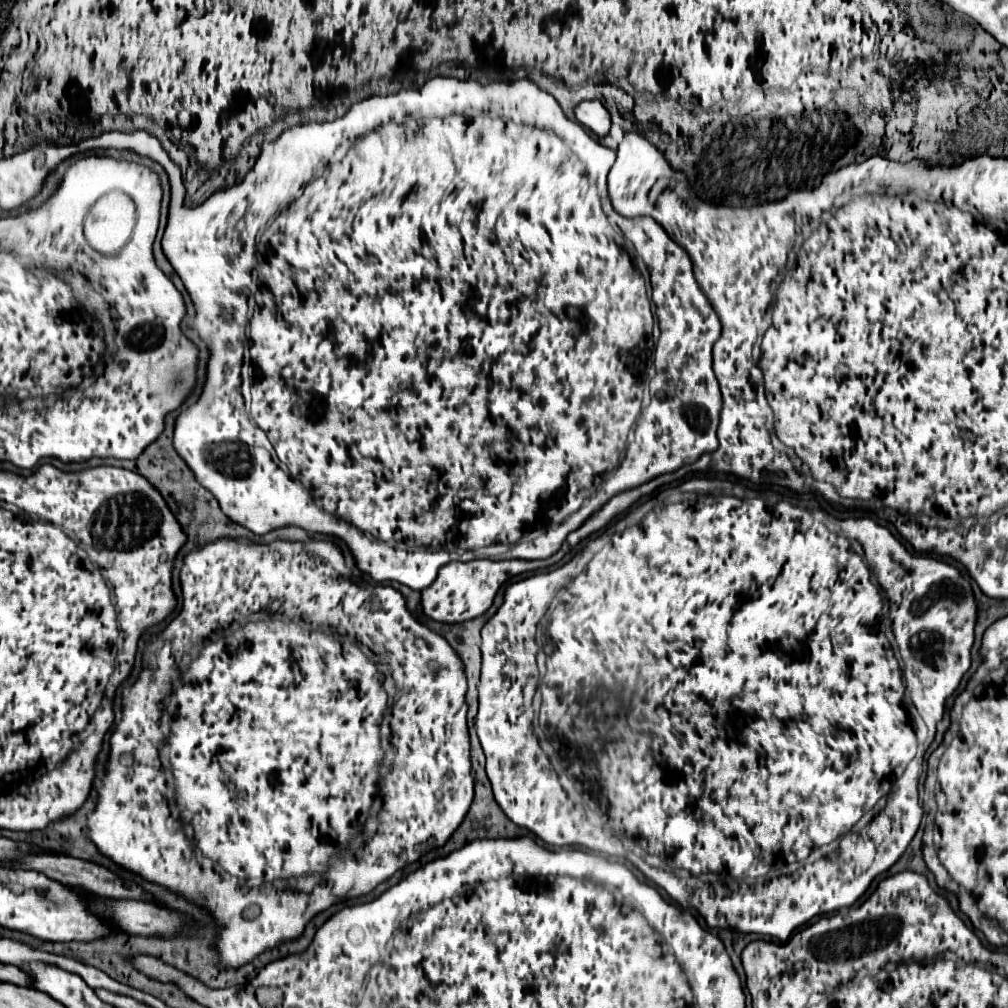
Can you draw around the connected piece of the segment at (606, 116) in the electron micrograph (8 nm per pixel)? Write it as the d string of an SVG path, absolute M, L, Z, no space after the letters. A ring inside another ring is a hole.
M582 101L576 109L576 119L592 129L598 137L604 137L610 131L610 113L606 111L606 107L600 101Z

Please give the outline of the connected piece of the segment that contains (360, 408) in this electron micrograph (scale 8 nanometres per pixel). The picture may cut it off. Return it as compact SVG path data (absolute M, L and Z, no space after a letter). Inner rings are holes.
M434 77L434 79L430 79L430 81L426 81L426 85L424 85L424 87L422 87L422 89L418 89L418 91L400 91L400 93L396 93L396 94L394 94L394 95L393 95L393 94L392 94L392 95L386 95L386 97L382 97L382 95L374 95L374 97L370 97L370 99L364 99L364 101L360 101L360 103L356 103L356 105L352 105L352 107L350 107L350 111L348 111L348 113L346 113L346 115L344 115L344 117L340 117L340 119L334 119L334 121L326 121L326 123L304 123L304 125L298 125L298 127L292 127L292 129L288 129L288 131L284 131L284 133L282 133L282 135L280 135L280 137L278 137L278 139L276 139L276 141L272 141L272 143L264 143L264 145L262 145L262 153L260 153L260 157L258 157L258 159L256 159L256 165L254 165L254 167L252 167L252 169L250 169L250 171L248 171L248 175L246 175L246 177L244 177L244 181L242 181L242 183L238 183L238 185L234 185L234 187L230 187L230 189L226 189L226 191L218 191L218 193L214 193L214 195L212 195L212 197L210 197L210 199L208 199L208 201L204 201L204 203L202 203L202 205L198 205L198 207L186 207L186 205L184 205L184 195L186 195L186 191L184 191L184 189L182 189L182 185L180 185L180 183L178 183L178 181L176 181L176 179L174 179L174 181L172 181L172 183L174 183L174 189L172 189L172 201L170 201L170 215L168 215L168 227L166 227L166 231L164 231L164 237L162 237L162 249L164 249L164 255L166 255L166 257L168 257L168 261L170 261L170 263L172 263L172 267L174 267L174 271L176 271L176 273L178 273L178 275L180 275L180 279L182 279L182 283L184 283L184 287L186 287L186 291L188 291L188 293L190 293L190 297L192 297L192 301L194 301L194 305L196 305L196 317L194 317L194 321L190 321L190 325L192 325L192 329L196 329L196 331L198 331L198 333L200 333L200 337L202 337L202 339L210 339L210 363L208 363L208 381L206 381L206 387L204 387L204 393L202 393L202 397L200 397L200 399L198 399L198 403L194 403L194 405L192 405L192 407L188 407L188 409L186 409L186 411L182 411L182 413L180 413L180 415L178 415L178 419L176 419L176 429L174 429L174 447L176 447L176 449L178 449L178 453L180 453L180 457L182 457L182 459L184 459L184 461L186 461L186 465L188 465L188 467L190 467L190 469L192 469L192 471L194 471L194 475L196 475L196 477L198 477L198 481L200 481L200 485L206 485L206 487L208 487L208 489L210 489L210 491L212 491L212 493L214 493L214 497L216 497L216 499L218 499L218 503L220 503L220 505L222 505L222 511L224 511L224 513L226 513L226 515L228 515L228 517L230 517L230 519L232 519L232 521L236 521L236 523L238 523L238 525L242 525L242 527L246 527L246 529L250 529L250 531L252 531L252 533L256 533L256 535L264 535L264 533L268 533L268 531L272 531L272 529L278 529L278 527L286 527L286 525L296 525L296 527L302 527L302 529L306 529L306 531L312 531L312 533L326 533L326 535L336 535L336 537L340 537L340 539L342 539L342 541L346 541L346 545L348 545L348 547L350 547L350 551L352 551L352 555L354 555L354 559L356 559L356 565L358 565L358 569L360 569L360 571L364 571L364 573L368 573L368 575L370 575L370 577L372 577L372 579L374 579L374 581L398 581L398 583L402 583L402 585L406 585L406 587L410 587L410 589L416 589L416 591L422 591L422 589L426 589L426 587L428 587L428 585L430 585L430 583L432 583L432 581L434 581L434 579L436 579L436 575L438 575L438 569L440 569L440 567L438 567L438 549L450 549L450 547L452 547L452 549L450 549L450 551L454 551L454 547L462 547L462 549L466 549L466 551L474 551L474 549L478 549L478 547L488 547L488 545L496 545L496 543L500 543L500 545L512 545L512 547L510 547L510 549L508 549L508 551L506 551L506 553L504 553L504 555L508 555L508 557L500 557L500 559L546 559L546 557L550 557L550 555L554 555L554 553L556 553L556 551L558 551L558 549L560 549L560 545L562 545L562 541L564 541L564 539L566 539L566 535L568 535L568 533L570 533L570 531L574 531L574 529L576 529L576 527L578 527L578 525L580 525L580 523L578 523L578 519L566 519L566 517L568 517L568 515L572 515L572 513L576 513L576 511L580 511L580 505L582 505L582 503L586 503L586 501L588 501L588 505L582 505L582 523L584 523L584 521L586 521L586 517L590 517L590 515L592 515L592 513L594 513L594 511L596 511L596 509L598 509L598 507L602 507L602 505L604 505L604 503L606 503L606 501L608 501L608 499L610 499L610 497L614 497L614 495L616 495L616 493L620 493L620 491L626 491L626 489L630 489L630 487L638 487L638 485L642 485L642 483L646 483L646 481L650 481L650 479L654 479L654 477L658 477L658 475L664 475L664 473L672 473L672 471L676 471L676 469L680 469L680 467L682 467L682 465L688 465L688 463L694 463L694 461L696 461L696 459L698 459L698 457L700 457L700 455L702 455L702 453L712 453L712 451L714 451L714 449L718 449L718 439L716 439L716 429L718 429L718 417L720 417L720 409L722 409L722 397L720 397L720 387L718 387L718 381L716 381L716 377L714 377L714 371L712 371L712 347L714 347L714 343L716 343L716 341L718 341L718 337L720 337L720 329L722 329L722 325L720 325L720 319L718 319L718 315L716 315L716 311L714 311L714 309L712 309L712 305L710 305L710 301L708 301L708 299L706 299L706 295L704 295L704 293L702 293L702 289L700 289L700 285L698 285L698 281L696 281L696 277L694 277L694 269L692 269L692 261L690 261L690 257L688 257L688 253L686 253L686 251L684 251L684 249L682 249L682 247L680 247L680 245L678 245L678 243L676 243L676 241L672 241L672 239L670 239L670 235L668 235L668 233L666 233L666 231L664 231L664 229L662 229L662 227L660 227L660 225L658 225L658 223L654 223L654 221L652 221L652 219L650 219L650 217L638 217L638 219L628 219L628 218L626 218L626 217L622 217L622 216L621 216L621 215L619 215L619 214L618 214L618 213L614 213L614 209L613 209L613 207L612 207L612 209L604 209L604 207L600 207L600 201L598 201L598 197L594 197L594 195L588 195L588 179L586 179L586 165L584 165L584 163L582 163L582 161L580 161L580 157L578 157L578 153L574 153L574 145L566 145L566 141L562 141L562 137L558 137L558 133L554 133L554 129L542 129L542 125L526 125L526 123L514 123L514 121L502 121L502 119L508 119L508 117L504 117L504 113L508 113L508 109L510 109L510 103L508 103L508 99L510 99L510 97L516 97L516 95L524 95L524 83L522 83L522 81L520 81L520 83L490 83L490 85L480 85L480 83L476 83L476 81L460 81L460 79L454 79L454 77ZM276 213L278 213L278 217L276 217L276 219L274 219L274 221L272 221L272 223L270 223L270 225L268 225L268 227L266 227L266 229L264 229L264 231L262 231L262 237L260 237L260 243L258 243L258 249L260 249L260 255L262 255L262 257L264 257L264 261L262 261L262 263L260 263L260 275L258 275L258 279L260 279L260 281L258 281L258 291L256 291L256 295L254 295L254 297L256 297L256 309L254 309L254 317L252 317L252 321L250 321L250 365L252 365L252 401L250 401L250 413L251 413L251 417L252 417L252 419L253 419L253 421L254 421L254 425L256 425L256 427L258 427L258 429L262 429L262 431L264 431L264 433L266 433L266 437L268 437L268 441L270 441L270 443L272 443L272 447L274 447L274 453L276 453L276 457L278 457L278 459L280 459L280 463L284 463L284 465L286 465L286 467L288 467L288 473L286 473L286 471L282 471L282 469L280 469L280 467L278 467L278 465L276 465L276 463L274 463L274 461L272 461L272 455L270 455L270 453L268 453L268 451L266 451L266 449L262 449L262 447L256 447L256 445L252 445L252 443L250 443L250 419L248 419L248 413L246 413L246 407L244 407L244 397L243 397L243 396L242 396L242 393L240 393L240 391L242 391L242 377L241 377L241 368L242 368L242 364L243 364L243 354L244 354L244 339L246 339L246 331L247 331L247 327L248 327L248 322L249 322L249 317L248 317L248 311L249 311L249 305L248 305L248 300L249 300L249 297L248 297L248 293L246 293L246 289L249 289L249 287L250 287L250 286L252 286L252 285L251 285L251 284L253 284L253 279L252 279L252 274L251 274L251 272L252 272L252 270L253 270L253 269L254 269L254 268L255 268L255 266L256 266L256 265L257 265L257 258L256 258L256 255L254 255L254 253L256 253L256 235L258 235L258 231L260 231L260 229L262 229L262 227L264 227L264 225L266 225L266 223L268 223L268 219L270 219L270 217L272 217L272 215L276 215ZM610 224L612 224L612 225L614 225L614 227L618 227L618 229L620 229L620 233L622 233L622 235L623 235L623 238L622 238L622 237L620 237L620 235L618 235L618 233L616 233L616 231L614 231L614 229L612 229L612 225L610 225ZM655 319L658 319L658 322L659 322L659 327L660 327L660 331L662 331L662 333L660 333L660 337L659 337L659 339L658 339L658 342L657 342L657 343L656 343L656 347L655 347L655 351L654 351L654 355L653 355L653 357L656 357L656 359L654 359L654 363L656 363L656 368L655 368L655 366L654 366L654 365L653 365L653 364L651 364L651 365L648 365L648 367L647 367L647 369L646 369L646 374L647 374L647 376L648 376L648 377L649 377L649 378L652 378L652 377L653 377L653 376L654 376L654 379L652 379L652 380L651 380L651 381L650 381L650 395L642 395L642 385L640 385L640 383L638 383L638 379L636 379L636 377L634 377L634 373L632 373L632 371L630 371L630 357L632 357L632 353L634 353L634 351L636 351L636 349L638 349L638 345L640 345L640 343L642 343L642 341L644 341L644 337L646 337L646 333L648 333L648 329L650 329L650 323L652 323L652 329L653 329L653 325L654 325L654 320L655 320ZM617 467L618 467L618 469L616 469L616 471L614 471L614 473L612 473L612 475L610 475L610 477L608 477L608 479L606 479L606 485L602 485L602 489L598 489L598 487L600 487L600 483L602 483L602 479L604 479L604 477L605 477L605 476L606 476L606 475L607 475L607 473L610 473L610 472L611 472L611 471L613 471L613 470L614 470L614 469L615 469L615 468L617 468Z

